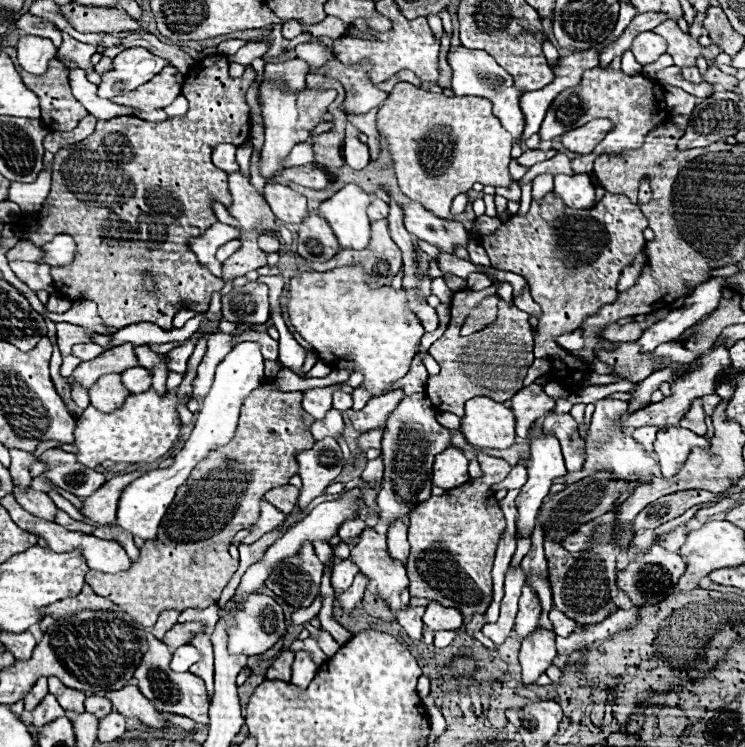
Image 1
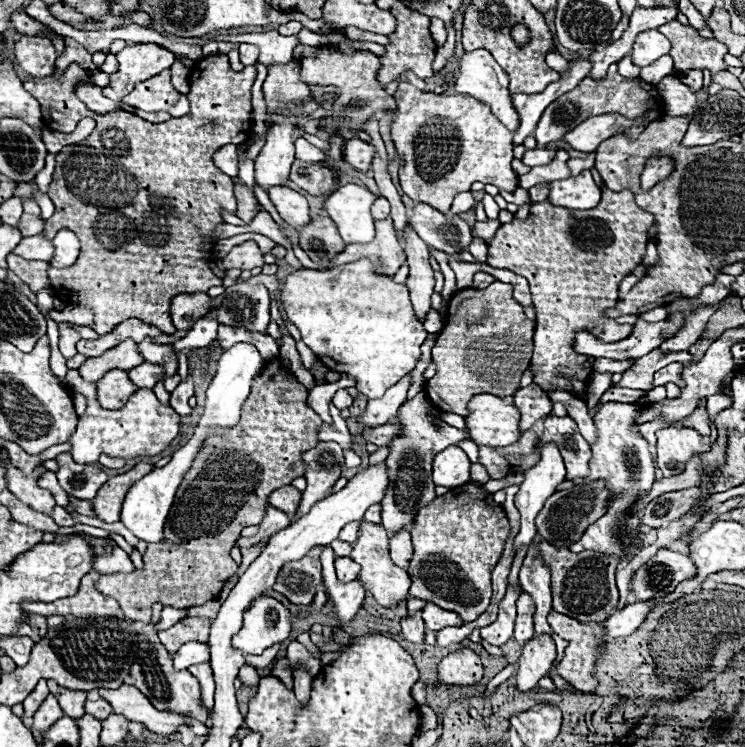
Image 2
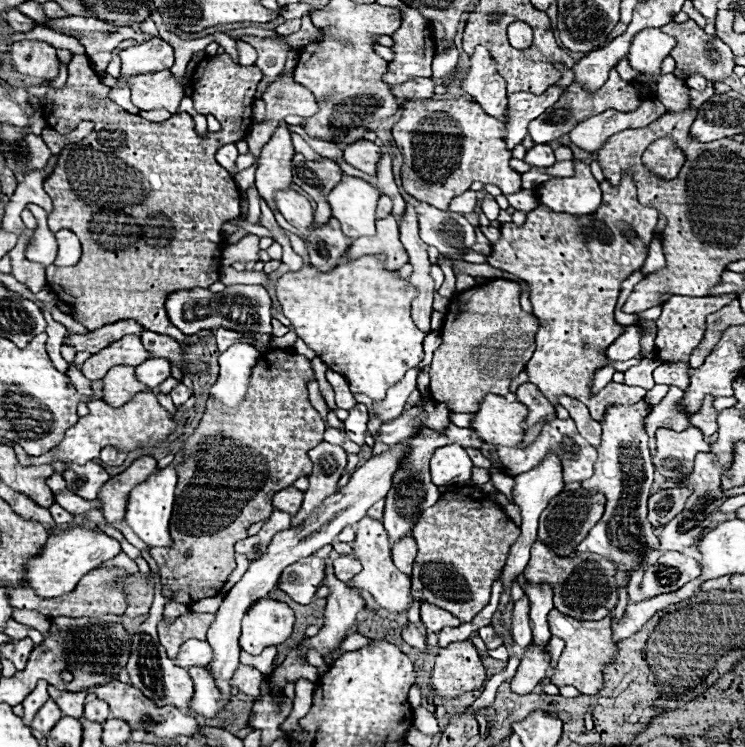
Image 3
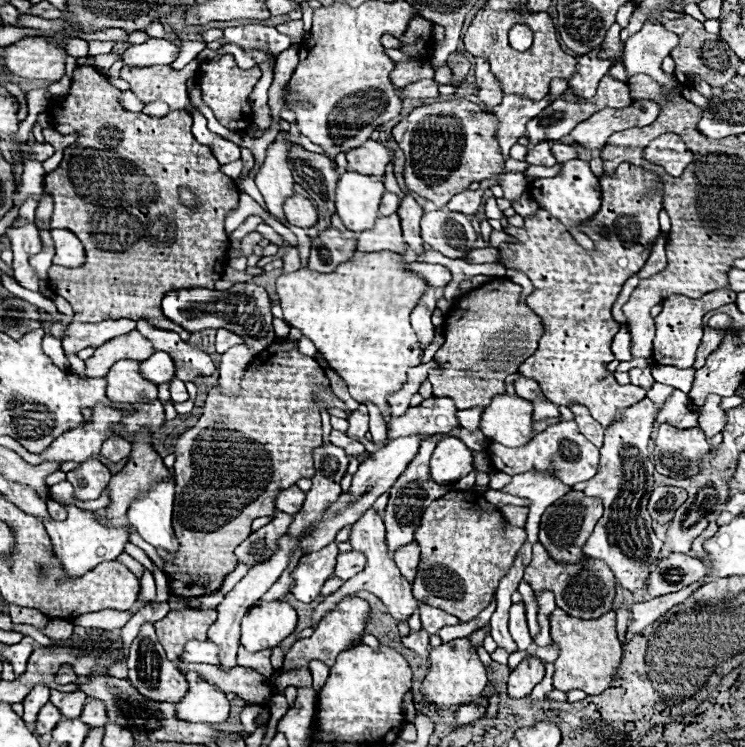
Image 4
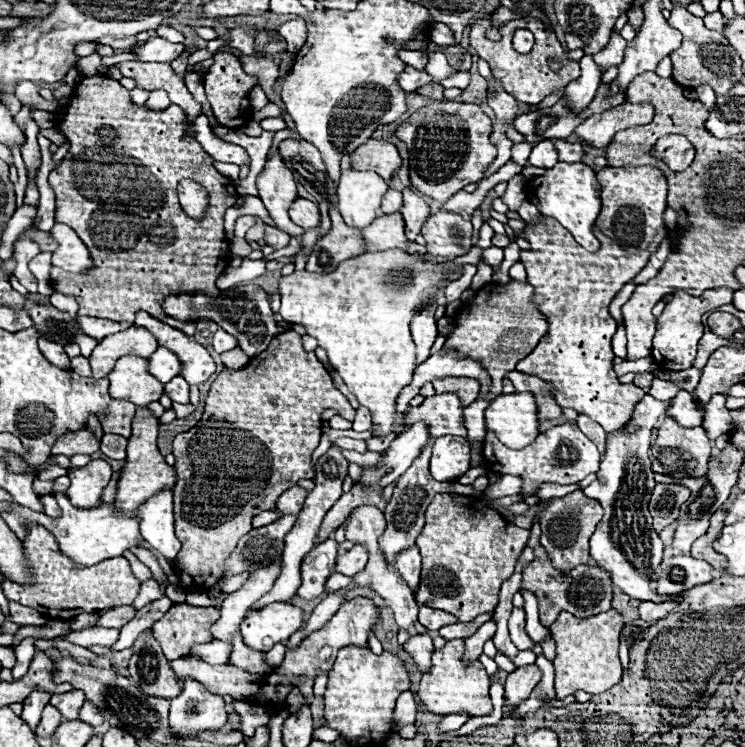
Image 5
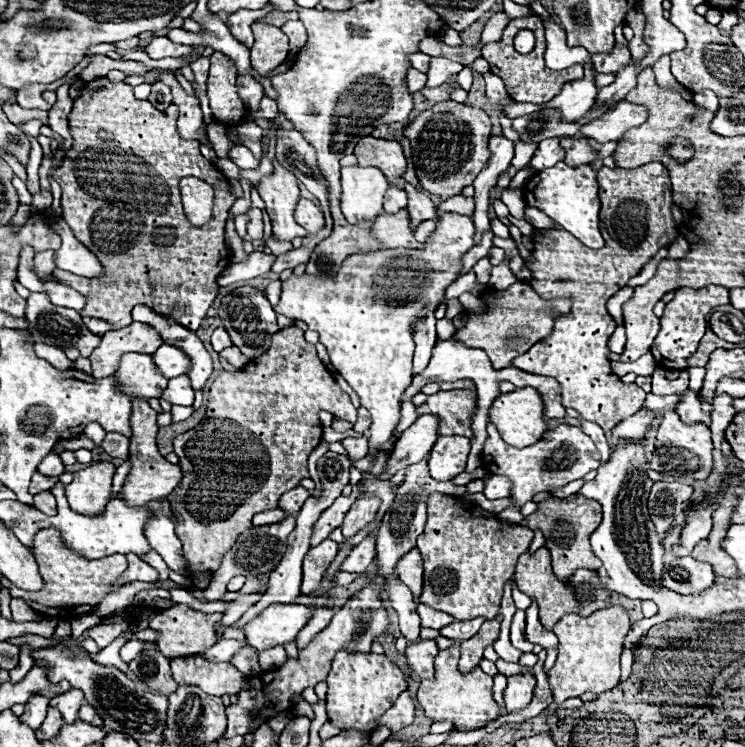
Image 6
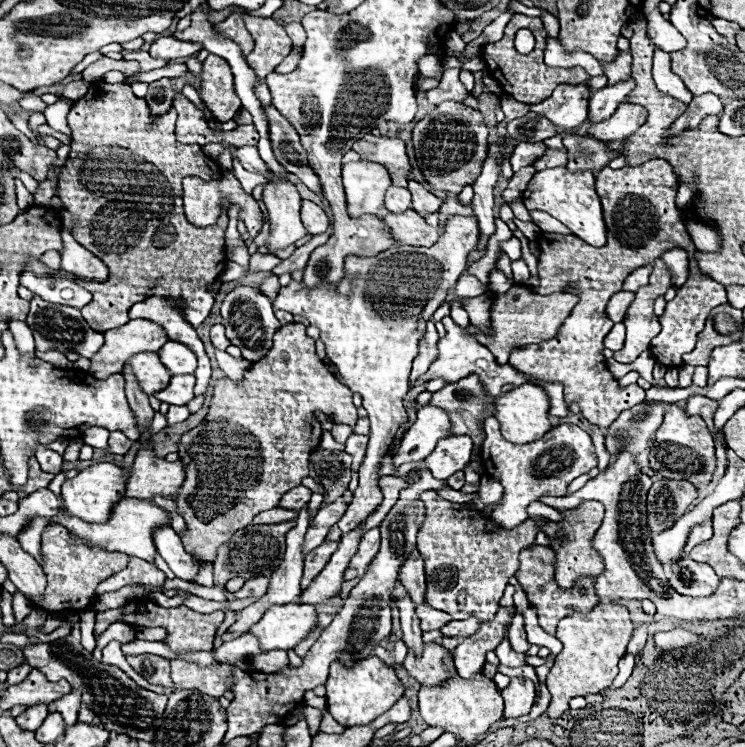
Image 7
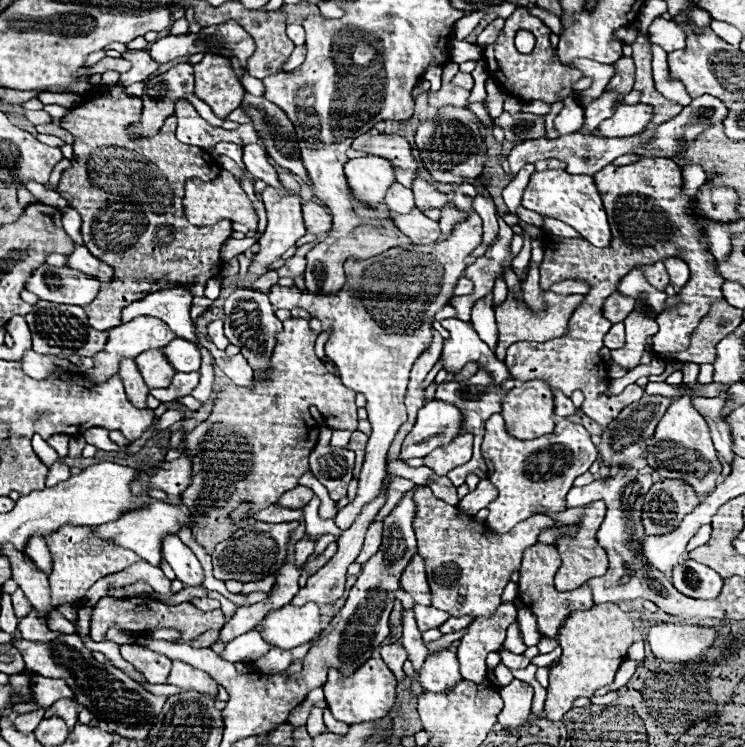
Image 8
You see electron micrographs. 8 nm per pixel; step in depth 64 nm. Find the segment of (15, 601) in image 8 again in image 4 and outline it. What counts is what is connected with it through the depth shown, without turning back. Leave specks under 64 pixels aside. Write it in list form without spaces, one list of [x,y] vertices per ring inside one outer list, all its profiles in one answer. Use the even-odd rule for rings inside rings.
[[[8,604],[8,614],[14,624],[30,624],[34,628],[44,628],[48,624],[48,618],[42,616],[42,612],[32,608]]]

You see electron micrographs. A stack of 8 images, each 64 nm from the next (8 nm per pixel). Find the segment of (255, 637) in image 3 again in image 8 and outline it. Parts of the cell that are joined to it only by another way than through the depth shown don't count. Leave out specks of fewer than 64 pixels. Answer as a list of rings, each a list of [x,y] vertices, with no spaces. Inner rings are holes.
[[[286,604],[286,608],[278,608],[262,620],[256,628],[262,632],[268,644],[276,648],[296,648],[300,644],[312,642],[316,634],[322,632],[320,628],[320,608],[318,604],[304,604],[300,608],[294,608]]]

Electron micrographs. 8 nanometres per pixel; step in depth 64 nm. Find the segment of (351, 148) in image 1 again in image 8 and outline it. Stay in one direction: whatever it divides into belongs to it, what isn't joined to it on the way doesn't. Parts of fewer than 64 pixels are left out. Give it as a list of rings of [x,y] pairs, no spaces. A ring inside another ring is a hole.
[[[362,134],[352,142],[354,150],[366,150],[368,154],[374,156],[382,156],[388,158],[394,164],[394,172],[396,172],[396,180],[404,186],[410,188],[410,184],[414,182],[416,174],[418,174],[418,162],[412,156],[410,150],[410,142],[404,136],[370,136],[370,134]]]

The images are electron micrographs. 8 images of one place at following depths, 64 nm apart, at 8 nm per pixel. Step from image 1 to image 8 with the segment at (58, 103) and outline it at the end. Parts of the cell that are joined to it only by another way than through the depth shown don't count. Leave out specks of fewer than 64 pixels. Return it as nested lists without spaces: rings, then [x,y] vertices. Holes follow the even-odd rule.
[[[206,54],[202,62],[194,64],[196,90],[206,96],[206,104],[216,116],[226,118],[242,102],[244,88],[234,74],[228,58]],[[98,86],[98,92],[90,92],[90,96],[96,96],[92,100],[82,102],[78,108],[74,108],[70,114],[62,118],[62,128],[66,128],[76,140],[74,140],[74,158],[72,168],[62,172],[58,190],[68,200],[72,208],[76,208],[82,216],[82,238],[84,246],[92,250],[92,254],[106,264],[114,268],[114,280],[110,284],[102,284],[98,296],[92,304],[84,306],[90,326],[96,330],[110,330],[114,326],[120,326],[122,310],[142,300],[146,294],[174,288],[174,286],[186,286],[194,292],[195,299],[192,302],[192,320],[196,322],[196,316],[200,316],[213,301],[204,297],[204,286],[210,278],[218,274],[222,268],[220,260],[220,248],[232,234],[232,222],[220,220],[214,226],[192,226],[184,212],[182,212],[182,198],[184,198],[184,184],[188,178],[200,178],[200,180],[214,180],[220,174],[220,164],[206,151],[197,146],[182,144],[176,140],[176,116],[166,118],[162,130],[152,138],[132,138],[126,132],[126,126],[136,122],[140,118],[140,98],[132,98],[126,94],[120,86]],[[118,148],[130,150],[132,154],[140,156],[144,162],[118,162]]]

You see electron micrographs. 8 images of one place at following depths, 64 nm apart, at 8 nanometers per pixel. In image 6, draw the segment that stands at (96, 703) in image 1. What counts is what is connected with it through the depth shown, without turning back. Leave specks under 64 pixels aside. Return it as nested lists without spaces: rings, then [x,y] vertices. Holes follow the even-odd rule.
[[[82,704],[82,708],[80,708],[80,720],[88,722],[92,726],[102,726],[102,718],[96,714],[94,708],[90,708],[90,704]]]

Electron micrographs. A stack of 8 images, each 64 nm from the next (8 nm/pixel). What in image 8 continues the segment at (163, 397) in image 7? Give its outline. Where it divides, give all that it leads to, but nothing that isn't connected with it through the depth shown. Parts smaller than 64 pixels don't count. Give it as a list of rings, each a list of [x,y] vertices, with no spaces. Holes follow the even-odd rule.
[[[178,372],[168,388],[150,388],[150,394],[160,402],[172,402],[190,394],[194,386],[198,386],[198,382],[200,382],[200,372],[182,372],[182,374]]]

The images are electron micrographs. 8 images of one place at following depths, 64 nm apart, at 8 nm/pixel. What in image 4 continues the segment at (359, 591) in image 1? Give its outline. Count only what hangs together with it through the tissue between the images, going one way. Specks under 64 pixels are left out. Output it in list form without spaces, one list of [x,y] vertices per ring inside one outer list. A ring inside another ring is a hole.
[[[344,598],[338,608],[334,608],[332,612],[328,612],[324,616],[324,620],[318,624],[318,628],[314,630],[314,634],[310,638],[302,638],[298,640],[288,652],[286,652],[286,658],[284,658],[284,666],[282,670],[276,670],[274,676],[282,674],[282,672],[288,672],[288,670],[298,670],[298,668],[308,668],[308,664],[312,660],[320,660],[324,662],[326,666],[334,666],[334,660],[338,656],[338,652],[346,650],[348,646],[352,644],[358,644],[362,640],[362,634],[364,634],[364,628],[366,628],[366,622],[368,622],[368,614],[370,612],[370,606],[366,600],[362,598]]]

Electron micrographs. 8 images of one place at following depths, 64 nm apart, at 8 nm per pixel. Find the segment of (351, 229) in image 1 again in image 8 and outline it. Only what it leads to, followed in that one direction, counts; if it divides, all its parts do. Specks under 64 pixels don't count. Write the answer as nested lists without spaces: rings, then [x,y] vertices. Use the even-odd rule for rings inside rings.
[[[368,154],[362,158],[352,158],[346,162],[344,172],[354,196],[372,208],[384,202],[386,188],[390,188],[390,184],[396,182],[390,160],[382,156]]]

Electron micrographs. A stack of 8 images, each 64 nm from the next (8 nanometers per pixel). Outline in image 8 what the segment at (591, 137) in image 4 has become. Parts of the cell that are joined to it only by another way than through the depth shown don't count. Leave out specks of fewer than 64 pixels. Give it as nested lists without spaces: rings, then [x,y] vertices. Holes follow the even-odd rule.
[[[620,104],[614,110],[614,116],[610,120],[604,120],[598,126],[598,134],[606,138],[624,138],[634,136],[646,128],[652,120],[652,108],[650,104]]]

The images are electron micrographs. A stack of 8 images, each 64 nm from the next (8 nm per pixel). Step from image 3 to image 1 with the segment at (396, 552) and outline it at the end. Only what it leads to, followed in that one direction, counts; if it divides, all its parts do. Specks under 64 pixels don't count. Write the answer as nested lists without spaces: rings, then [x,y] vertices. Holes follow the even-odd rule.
[[[398,520],[390,526],[388,530],[388,552],[394,560],[406,564],[408,554],[410,554],[410,544],[408,544],[408,524],[404,520]]]

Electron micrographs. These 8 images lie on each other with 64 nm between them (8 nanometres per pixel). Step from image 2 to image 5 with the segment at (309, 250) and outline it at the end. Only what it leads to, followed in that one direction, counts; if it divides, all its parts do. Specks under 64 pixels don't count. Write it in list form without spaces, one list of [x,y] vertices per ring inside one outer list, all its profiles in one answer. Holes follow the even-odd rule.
[[[336,204],[330,206],[330,216],[332,216],[332,230],[314,244],[312,254],[308,256],[306,262],[308,272],[318,272],[318,274],[334,272],[340,262],[368,250],[362,230],[346,226]]]

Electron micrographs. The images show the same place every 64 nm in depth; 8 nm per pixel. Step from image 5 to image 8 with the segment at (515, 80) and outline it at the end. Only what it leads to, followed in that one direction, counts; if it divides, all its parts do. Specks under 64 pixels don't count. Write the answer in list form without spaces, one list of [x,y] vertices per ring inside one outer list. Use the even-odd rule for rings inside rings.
[[[518,6],[512,16],[504,22],[504,28],[500,32],[500,36],[496,38],[494,44],[484,48],[484,66],[488,68],[488,74],[494,80],[500,80],[506,88],[506,92],[510,92],[510,96],[518,98],[520,102],[532,102],[532,100],[542,100],[542,102],[558,102],[564,100],[564,96],[572,94],[572,84],[578,82],[582,78],[582,72],[576,68],[568,68],[560,62],[556,62],[554,58],[554,50],[550,46],[550,28],[538,20],[536,16],[532,16],[528,12],[528,8]],[[518,30],[528,30],[536,36],[536,46],[530,54],[520,54],[514,48],[514,36]]]

